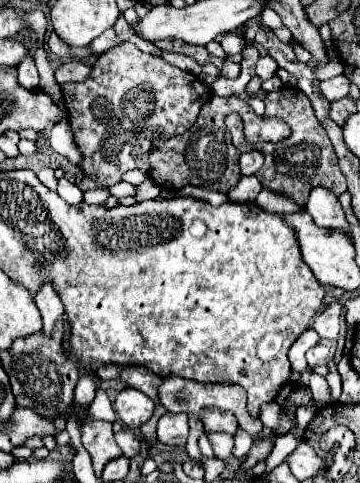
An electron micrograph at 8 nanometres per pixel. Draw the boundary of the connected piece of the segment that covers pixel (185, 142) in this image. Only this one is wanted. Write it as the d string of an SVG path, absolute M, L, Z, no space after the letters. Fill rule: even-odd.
M214 95L200 111L200 117L192 129L188 129L184 135L168 139L160 149L154 149L150 157L150 177L168 191L178 191L184 185L202 187L208 191L230 191L232 187L236 187L242 177L238 165L240 151L234 147L224 119L230 113L244 115L246 107L252 109L242 97ZM206 163L210 163L210 167Z

